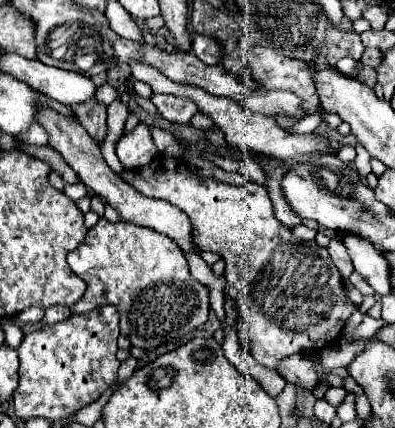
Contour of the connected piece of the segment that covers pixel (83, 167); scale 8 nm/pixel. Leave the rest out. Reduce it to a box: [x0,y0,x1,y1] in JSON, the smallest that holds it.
[41,109,199,253]

